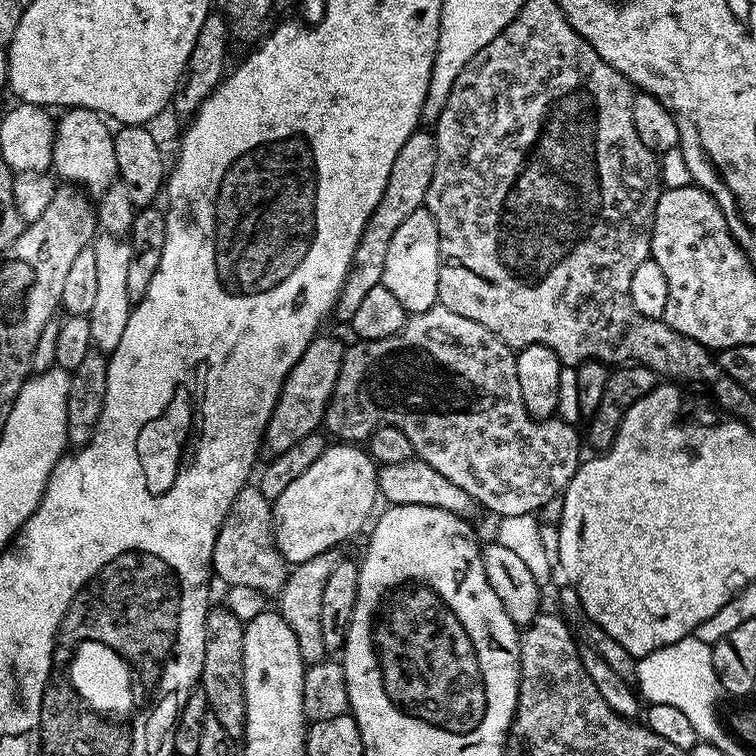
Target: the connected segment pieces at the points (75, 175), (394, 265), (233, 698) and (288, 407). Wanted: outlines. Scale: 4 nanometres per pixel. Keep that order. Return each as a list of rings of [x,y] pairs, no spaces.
[[[69,108],[59,113],[55,126],[56,140],[52,143],[55,175],[69,185],[79,186],[89,197],[99,198],[117,179],[112,141],[114,132],[109,121],[99,112],[91,112],[88,108]]]
[[[423,207],[414,210],[390,241],[390,251],[386,253],[386,270],[383,285],[410,313],[425,312],[438,304],[438,270],[440,269],[440,239],[434,218]]]
[[[209,607],[206,618],[206,650],[202,654],[202,674],[199,687],[206,694],[208,711],[218,718],[226,734],[233,738],[244,735],[246,726],[246,690],[244,689],[244,626],[228,607]]]
[[[317,334],[306,346],[302,358],[298,358],[296,365],[284,380],[278,402],[270,414],[270,422],[266,426],[262,437],[262,448],[269,457],[282,454],[306,438],[306,434],[317,431],[323,425],[324,411],[334,390],[334,382],[338,378],[338,370],[342,366],[345,341],[335,340],[332,336]]]

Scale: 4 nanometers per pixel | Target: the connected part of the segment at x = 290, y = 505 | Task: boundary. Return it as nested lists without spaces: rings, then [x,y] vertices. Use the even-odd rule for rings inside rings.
[[[329,443],[323,454],[300,477],[294,478],[272,504],[272,539],[277,552],[292,566],[331,553],[335,544],[350,539],[364,523],[369,523],[376,500],[376,461],[355,443]]]

